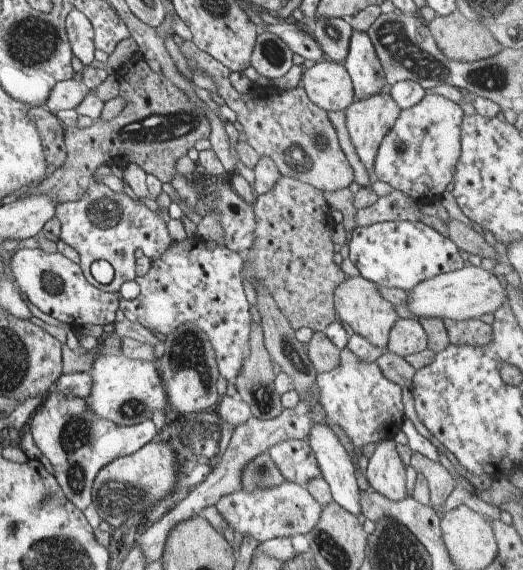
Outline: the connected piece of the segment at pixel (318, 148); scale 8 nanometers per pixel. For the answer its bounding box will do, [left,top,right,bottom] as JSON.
[180,41,354,191]

